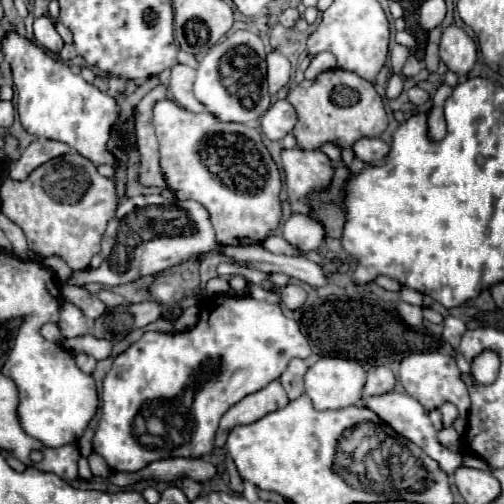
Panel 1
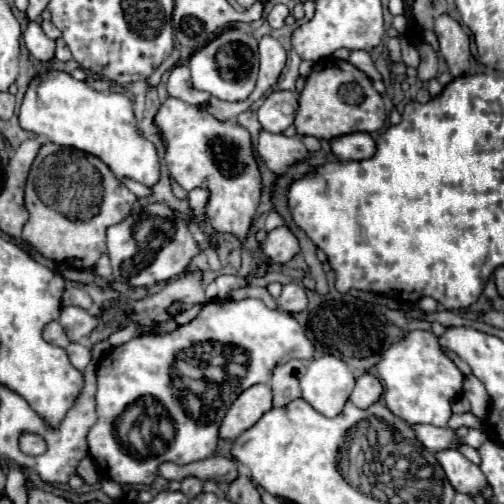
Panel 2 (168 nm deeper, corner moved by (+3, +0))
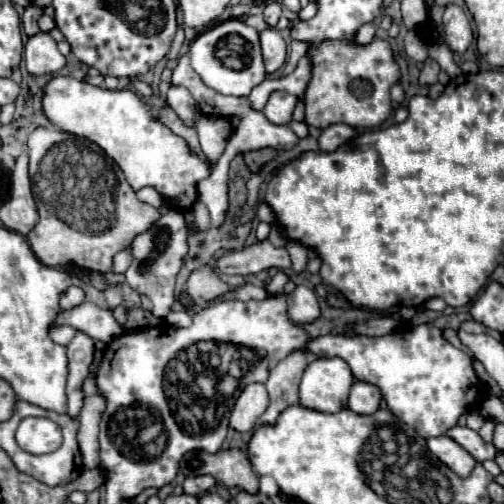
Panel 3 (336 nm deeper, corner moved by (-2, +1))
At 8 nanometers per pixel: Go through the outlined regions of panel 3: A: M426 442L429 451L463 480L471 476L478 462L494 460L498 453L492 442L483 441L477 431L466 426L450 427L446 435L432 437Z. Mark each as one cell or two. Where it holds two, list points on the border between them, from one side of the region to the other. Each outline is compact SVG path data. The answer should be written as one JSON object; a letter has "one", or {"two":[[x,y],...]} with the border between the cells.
{"A":{"two":[[445,435],[460,444],[477,462]]}}

